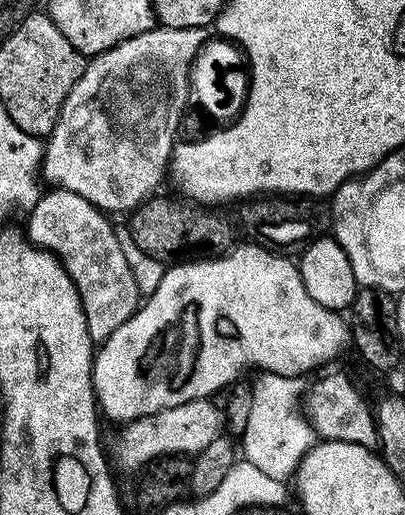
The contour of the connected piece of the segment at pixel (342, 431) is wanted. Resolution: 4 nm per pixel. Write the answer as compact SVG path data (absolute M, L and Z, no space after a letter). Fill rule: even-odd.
M331 372L306 389L305 415L323 440L344 440L372 450L380 447L372 401L367 401L362 390L343 372Z

